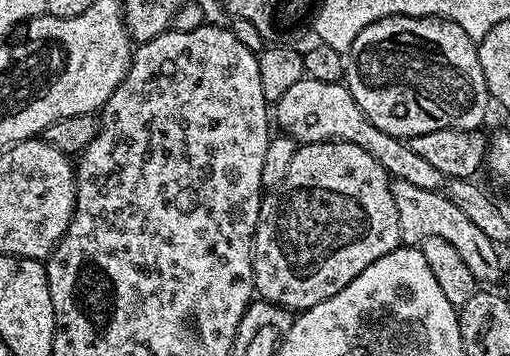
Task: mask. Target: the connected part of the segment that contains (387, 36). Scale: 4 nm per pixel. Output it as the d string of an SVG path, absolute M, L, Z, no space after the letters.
M390 16L365 26L365 30L361 30L361 34L357 34L357 38L353 38L353 46L345 53L345 83L347 89L353 94L357 106L361 106L361 110L369 118L369 122L373 122L373 126L385 130L385 134L390 136L410 138L417 134L429 134L429 130L445 130L446 128L479 130L484 127L482 124L483 119L487 116L489 97L485 74L481 74L481 62L476 41L471 40L469 34L465 34L465 30L461 30L461 26L457 26L455 22L440 20L438 16Z

